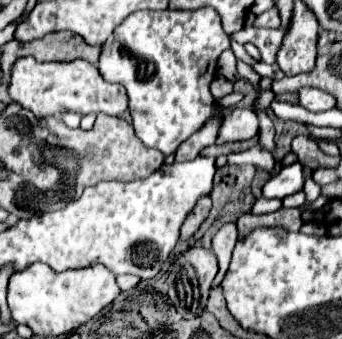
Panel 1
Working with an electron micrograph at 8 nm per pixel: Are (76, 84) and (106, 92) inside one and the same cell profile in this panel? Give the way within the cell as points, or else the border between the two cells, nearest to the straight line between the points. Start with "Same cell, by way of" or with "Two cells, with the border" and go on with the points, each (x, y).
Same cell, by way of (91, 89)

